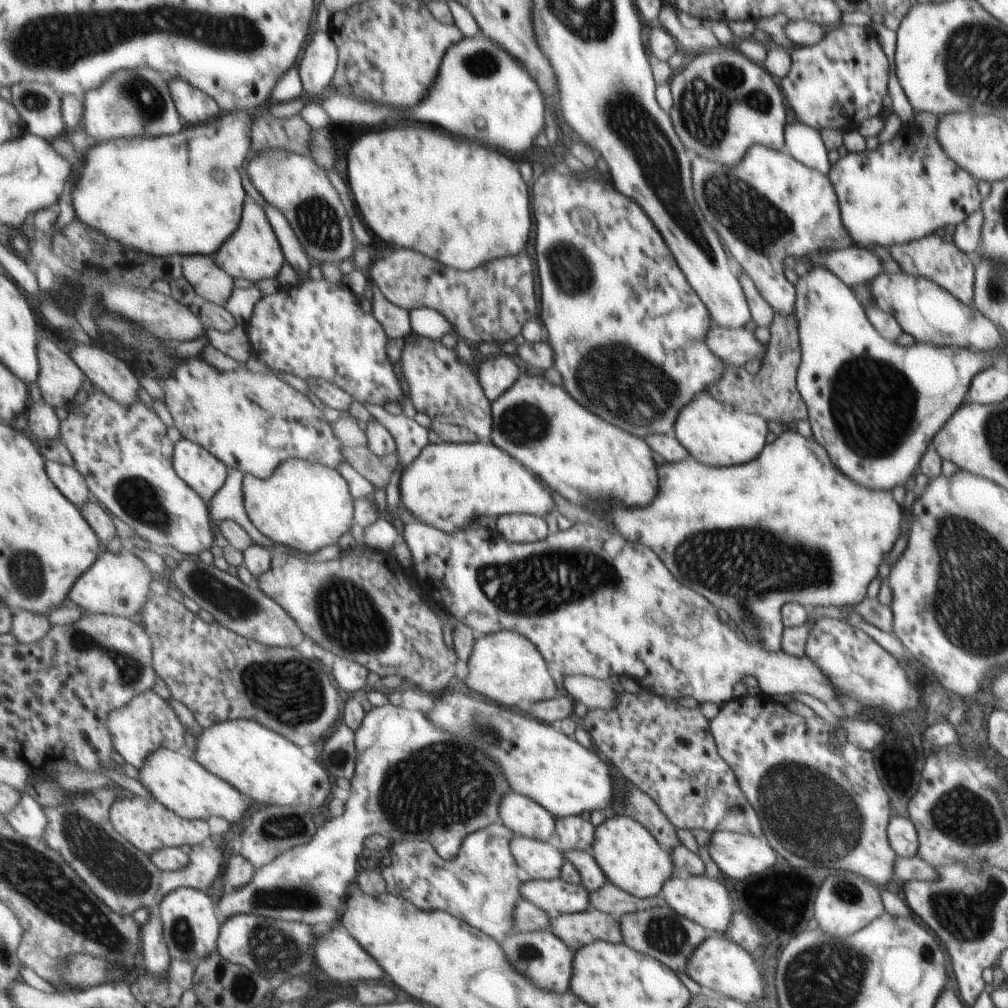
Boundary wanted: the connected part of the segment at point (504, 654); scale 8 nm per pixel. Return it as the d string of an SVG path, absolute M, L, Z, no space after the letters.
M503 629L482 636L476 635L466 663L465 686L501 706L517 709L523 701L532 704L554 697L555 684L545 670L544 657L528 638L515 631Z

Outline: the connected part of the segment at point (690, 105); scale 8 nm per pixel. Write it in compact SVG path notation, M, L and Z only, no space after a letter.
M735 46L690 54L689 60L672 76L673 78L669 80L671 82L669 88L671 88L673 108L668 115L673 118L673 126L677 126L675 131L678 135L681 134L680 141L685 142L685 148L691 148L697 156L703 156L711 162L725 166L739 165L751 146L763 145L775 150L783 150L784 133L790 115L779 83L762 65L745 58Z

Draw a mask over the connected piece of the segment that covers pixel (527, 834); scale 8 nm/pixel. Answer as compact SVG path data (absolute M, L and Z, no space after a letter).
M513 792L501 796L498 814L500 823L507 827L513 836L551 842L553 818L549 811L539 806L533 799Z

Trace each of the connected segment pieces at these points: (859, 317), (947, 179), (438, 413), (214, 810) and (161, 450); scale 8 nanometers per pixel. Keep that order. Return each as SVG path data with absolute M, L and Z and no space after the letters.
M817 265L810 272L800 276L794 285L794 290L796 299L794 300L793 314L799 323L799 344L801 345L801 362L796 376L797 390L800 391L801 398L804 398L807 407L807 419L812 438L824 448L825 452L829 454L829 458L833 458L835 466L841 466L841 470L845 470L845 474L849 474L849 478L853 478L853 482L861 482L861 486L869 486L871 490L891 490L895 486L903 486L909 480L909 476L917 470L917 462L920 462L919 456L923 456L926 452L925 448L928 448L931 438L935 437L947 424L948 418L956 412L957 406L966 401L968 386L971 384L972 378L983 369L991 367L993 357L989 353L973 352L966 348L933 346L917 342L902 347L889 342L868 321L857 296L852 294L850 288L841 282L837 275L825 267Z
M911 134L909 140L893 138L869 151L847 152L838 158L828 170L829 178L839 202L841 222L849 230L849 238L861 249L875 246L889 248L916 241L940 232L944 226L955 226L971 216L979 208L979 194L973 177L949 158L933 136Z
M411 332L410 336L404 342L397 363L401 367L410 403L416 412L426 414L431 421L468 428L478 436L479 441L489 438L493 429L491 403L483 394L470 366L456 356L454 348L446 348L440 340L429 340Z
M159 749L137 769L138 782L162 802L169 810L186 819L203 819L218 816L229 823L237 823L247 812L249 800L231 783L208 771L185 750Z
M96 390L81 404L73 404L62 420L60 437L71 451L77 470L86 476L90 492L111 514L132 528L143 540L159 546L172 546L185 556L196 557L213 546L209 510L200 494L177 474L174 465L174 443L167 436L167 426L154 409L143 402L121 404L110 394Z

